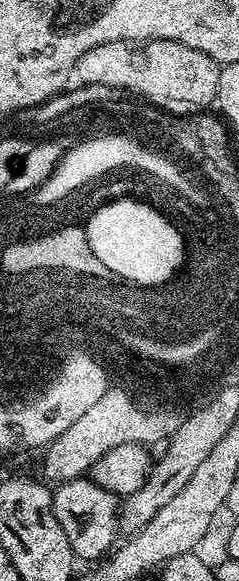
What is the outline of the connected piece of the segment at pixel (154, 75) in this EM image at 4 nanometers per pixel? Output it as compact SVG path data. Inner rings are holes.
M116 40L87 50L71 70L69 84L121 87L164 113L189 117L216 101L221 70L215 58L203 54L203 50L183 46L183 42L147 40L140 46L130 46L124 40Z

